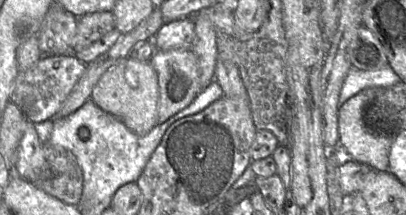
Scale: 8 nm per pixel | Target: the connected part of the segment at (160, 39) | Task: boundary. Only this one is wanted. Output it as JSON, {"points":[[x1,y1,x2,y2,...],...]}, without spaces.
{"points":[[189,16,164,24,154,35,153,42,156,50,186,49,191,47,194,35,194,19]]}

